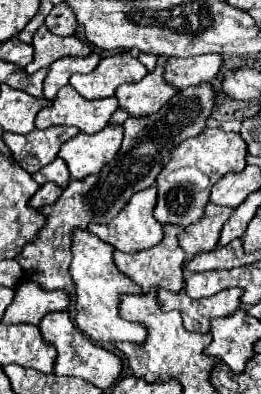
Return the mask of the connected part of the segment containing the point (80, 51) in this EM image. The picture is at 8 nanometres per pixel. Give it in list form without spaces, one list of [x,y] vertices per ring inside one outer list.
[[[44,25],[34,33],[32,45],[34,45],[34,59],[24,69],[28,75],[36,73],[42,67],[48,67],[60,57],[86,57],[90,53],[90,47],[80,39],[52,35]]]

